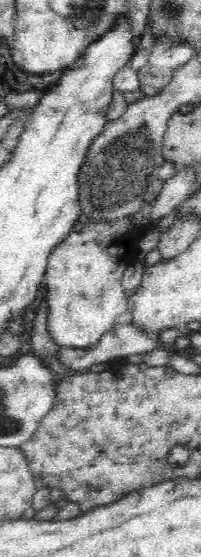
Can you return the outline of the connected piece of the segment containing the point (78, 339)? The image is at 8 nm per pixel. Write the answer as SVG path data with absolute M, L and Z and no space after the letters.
M127 217L106 225L84 225L84 221L76 221L66 242L51 254L47 262L42 298L47 305L46 331L55 346L68 349L92 349L104 334L108 334L109 330L116 326L114 322L116 318L127 311L128 302L121 279L128 263L134 259L134 251L127 245L117 247L115 242L126 236L138 238L138 234L134 232L130 234L133 228Z

